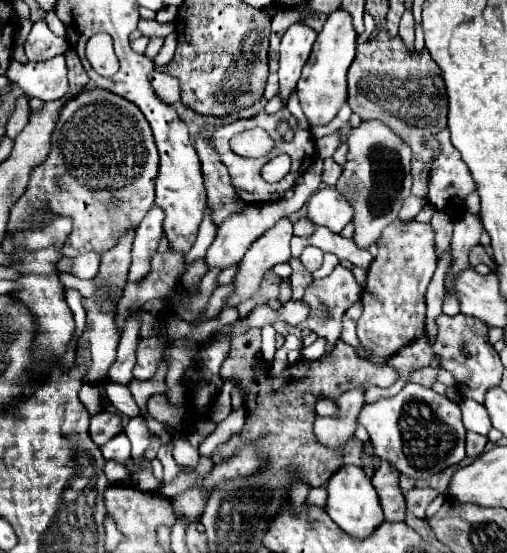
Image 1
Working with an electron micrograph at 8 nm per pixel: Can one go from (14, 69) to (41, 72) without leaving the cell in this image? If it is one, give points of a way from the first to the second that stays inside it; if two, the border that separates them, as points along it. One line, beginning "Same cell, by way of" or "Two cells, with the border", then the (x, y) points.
Same cell, by way of (37, 74)

